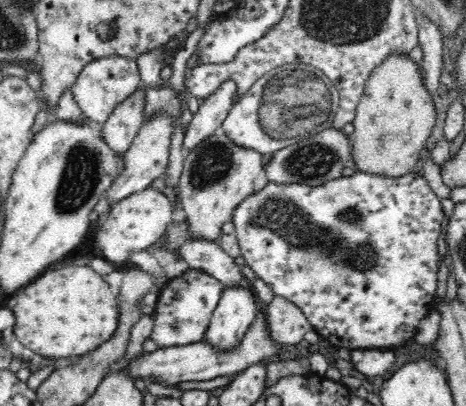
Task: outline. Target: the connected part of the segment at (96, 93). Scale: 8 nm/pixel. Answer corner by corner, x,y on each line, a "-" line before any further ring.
111,56
88,63
72,86
71,93
73,93
74,100
76,100
76,104
86,120
104,123
114,112
114,109
140,87
142,87
142,82
137,61

